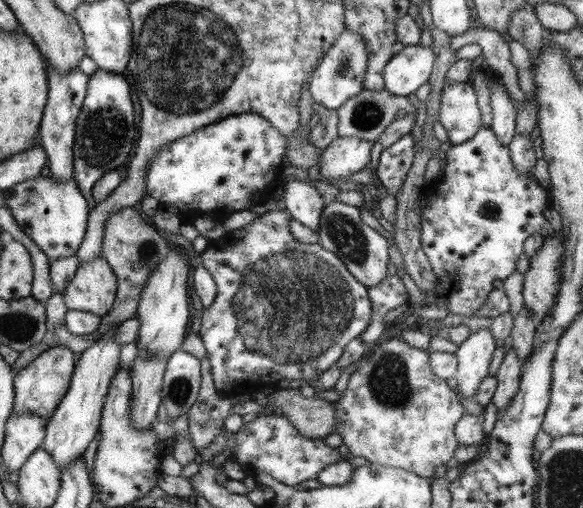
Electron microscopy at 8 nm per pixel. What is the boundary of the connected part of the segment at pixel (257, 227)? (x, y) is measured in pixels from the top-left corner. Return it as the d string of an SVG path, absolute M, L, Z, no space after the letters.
M283 208L267 211L255 217L243 227L228 232L221 238L208 241L203 252L200 253L202 265L209 271L214 280L216 295L214 301L201 311L201 327L199 327L197 335L205 348L205 353L207 353L206 361L210 367L206 377L206 385L217 390L226 399L249 399L253 393L263 389L263 387L277 387L288 380L299 380L299 378L305 378L305 380L307 378L319 378L330 366L335 365L335 361L343 353L343 346L351 342L353 338L360 336L365 331L365 328L369 326L369 322L371 322L371 305L367 288L359 284L349 274L343 263L332 252L323 250L323 247L316 243L303 244L297 242L288 227L290 219L291 217Z

